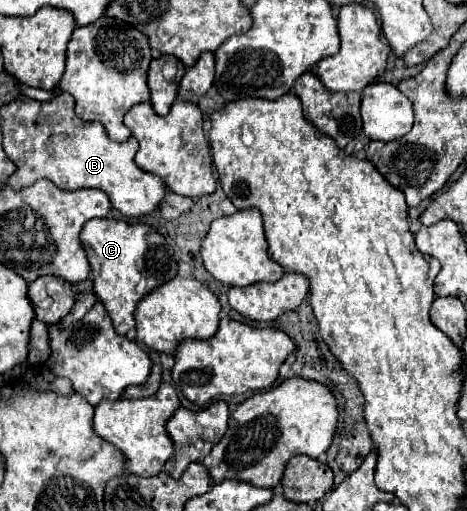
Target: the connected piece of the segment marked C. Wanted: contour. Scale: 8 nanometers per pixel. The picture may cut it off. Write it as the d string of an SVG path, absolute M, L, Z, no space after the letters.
M115 218L89 220L83 226L79 240L91 264L95 294L99 294L117 334L127 334L133 328L133 312L137 302L153 288L177 276L173 244L169 244L149 224L127 224L125 220Z

